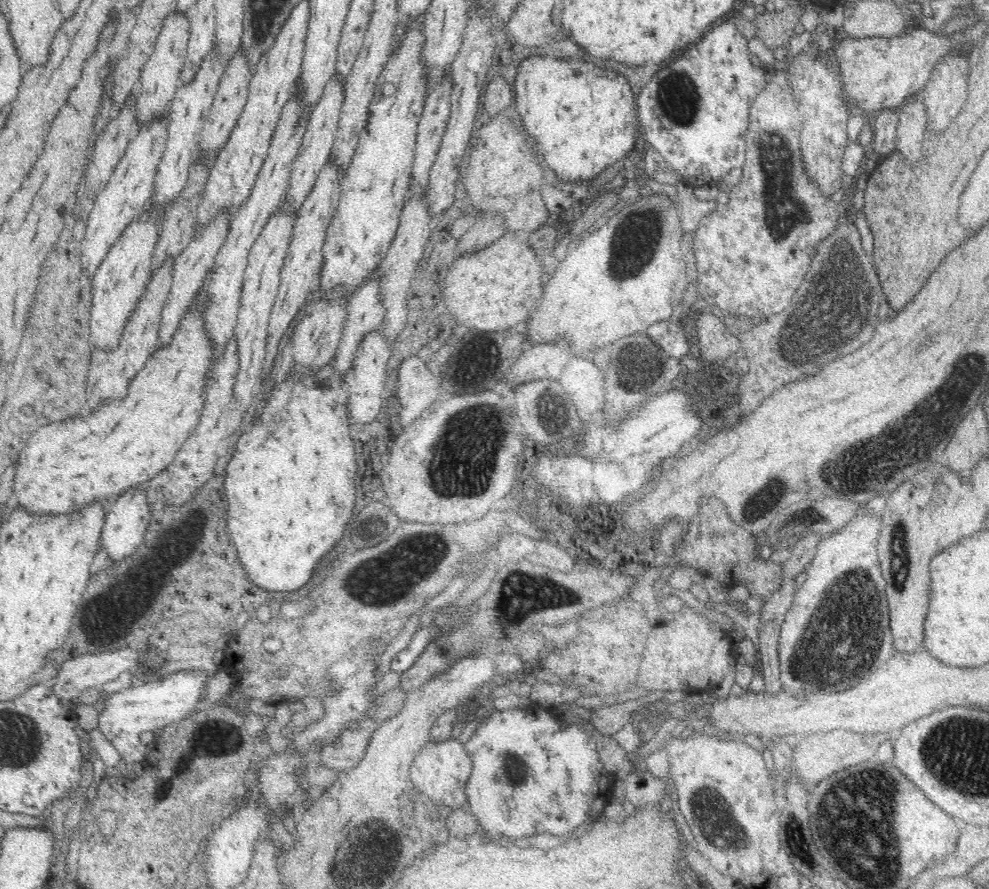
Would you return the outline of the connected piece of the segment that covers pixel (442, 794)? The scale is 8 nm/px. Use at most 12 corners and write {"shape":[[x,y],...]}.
{"shape":[[458,740],[426,744],[410,778],[438,804],[466,802],[472,760]]}

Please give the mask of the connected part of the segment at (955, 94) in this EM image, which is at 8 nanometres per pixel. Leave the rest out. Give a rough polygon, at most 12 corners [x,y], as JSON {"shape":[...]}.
{"shape":[[942,58],[922,102],[944,132],[968,96],[968,58]]}

